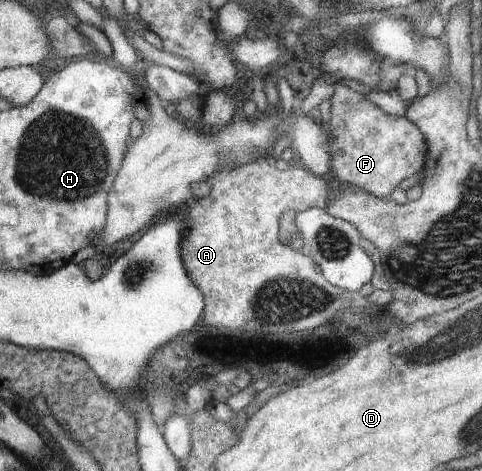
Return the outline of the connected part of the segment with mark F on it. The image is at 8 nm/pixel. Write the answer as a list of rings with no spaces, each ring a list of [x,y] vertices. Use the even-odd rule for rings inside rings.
[[[332,82],[334,94],[329,98],[331,103],[330,153],[332,156],[330,174],[347,185],[352,185],[378,199],[385,199],[399,186],[401,180],[425,169],[428,156],[428,145],[424,134],[407,117],[387,115],[381,108],[366,100],[347,86]]]

